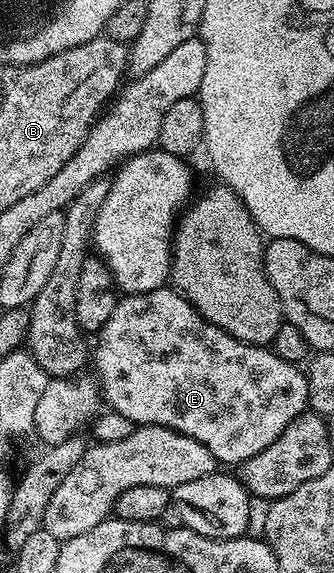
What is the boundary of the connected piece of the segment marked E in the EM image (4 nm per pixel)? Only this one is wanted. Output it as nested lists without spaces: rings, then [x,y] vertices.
[[[172,287],[155,289],[149,293],[129,293],[121,296],[117,300],[114,312],[110,314],[110,319],[106,319],[100,332],[95,334],[94,365],[95,361],[96,373],[94,372],[94,377],[99,384],[103,404],[111,412],[126,415],[126,419],[130,419],[138,427],[157,425],[178,431],[190,439],[198,439],[198,443],[202,443],[206,447],[206,451],[210,451],[210,455],[214,455],[214,459],[224,467],[238,467],[246,459],[258,455],[258,451],[270,447],[270,443],[274,443],[274,439],[278,439],[278,435],[282,435],[282,431],[286,431],[286,427],[290,427],[290,423],[294,423],[297,415],[309,408],[308,378],[305,370],[299,364],[282,359],[277,353],[272,352],[271,348],[239,341],[234,339],[234,335],[214,327],[214,323],[207,321],[182,294],[177,293]]]

